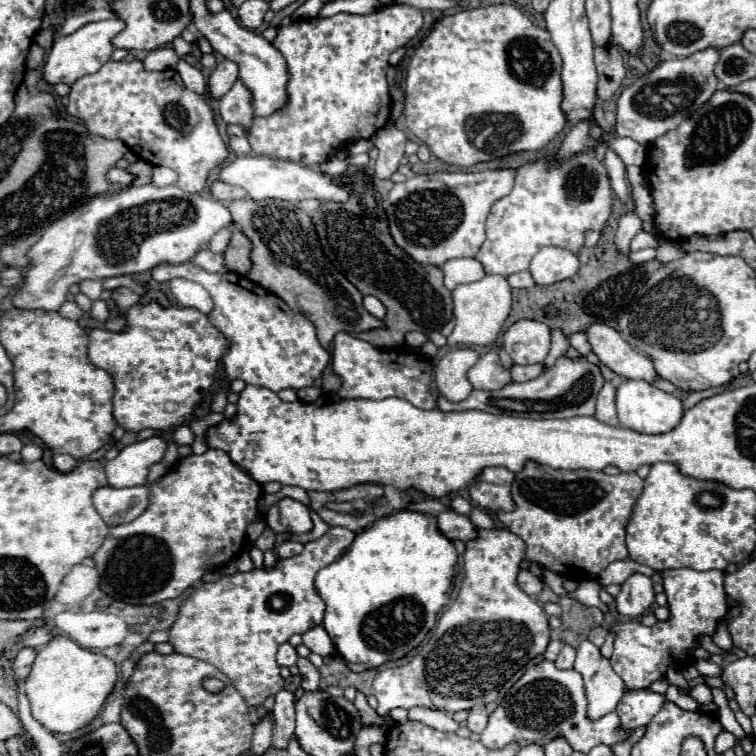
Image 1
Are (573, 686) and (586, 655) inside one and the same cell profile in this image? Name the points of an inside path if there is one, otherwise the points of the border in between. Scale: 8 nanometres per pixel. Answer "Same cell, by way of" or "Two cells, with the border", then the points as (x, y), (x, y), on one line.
Two cells, with the border (573, 668), (582, 675), (584, 680), (588, 719), (597, 721), (604, 717), (604, 715), (615, 712)

